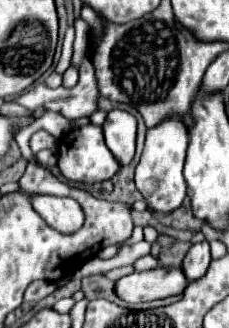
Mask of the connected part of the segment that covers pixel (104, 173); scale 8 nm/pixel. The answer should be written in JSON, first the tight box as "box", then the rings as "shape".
{"box":[58,125,120,183],"shape":[[[86,125],[76,131],[68,131],[58,141],[58,169],[60,173],[76,183],[102,183],[106,179],[112,179],[116,171],[120,169],[120,163],[114,159],[114,155],[108,151],[104,143],[102,129],[96,125]]]}

